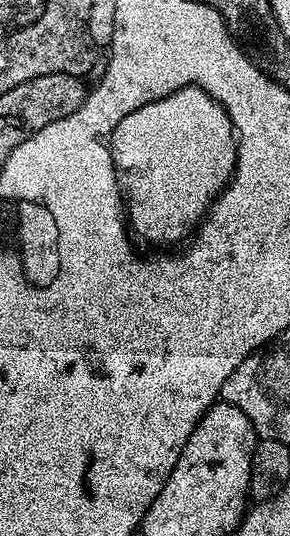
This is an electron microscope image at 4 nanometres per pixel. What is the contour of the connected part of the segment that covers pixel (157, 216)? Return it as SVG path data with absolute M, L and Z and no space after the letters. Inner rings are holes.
M177 87L166 97L140 106L124 117L109 136L109 151L112 152L131 234L148 243L183 244L199 227L212 202L232 178L236 170L237 142L232 119L223 103L200 87Z

